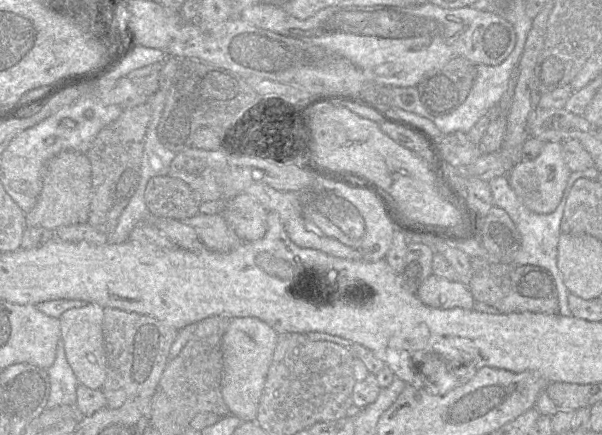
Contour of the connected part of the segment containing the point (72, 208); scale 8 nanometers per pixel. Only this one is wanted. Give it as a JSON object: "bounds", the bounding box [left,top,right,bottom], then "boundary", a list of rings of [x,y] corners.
{"bounds":[26,150,92,230],"boundary":[[[66,150],[51,158],[46,165],[38,201],[26,214],[27,226],[56,230],[61,226],[86,223],[92,188],[91,171],[89,159],[81,152]]]}

